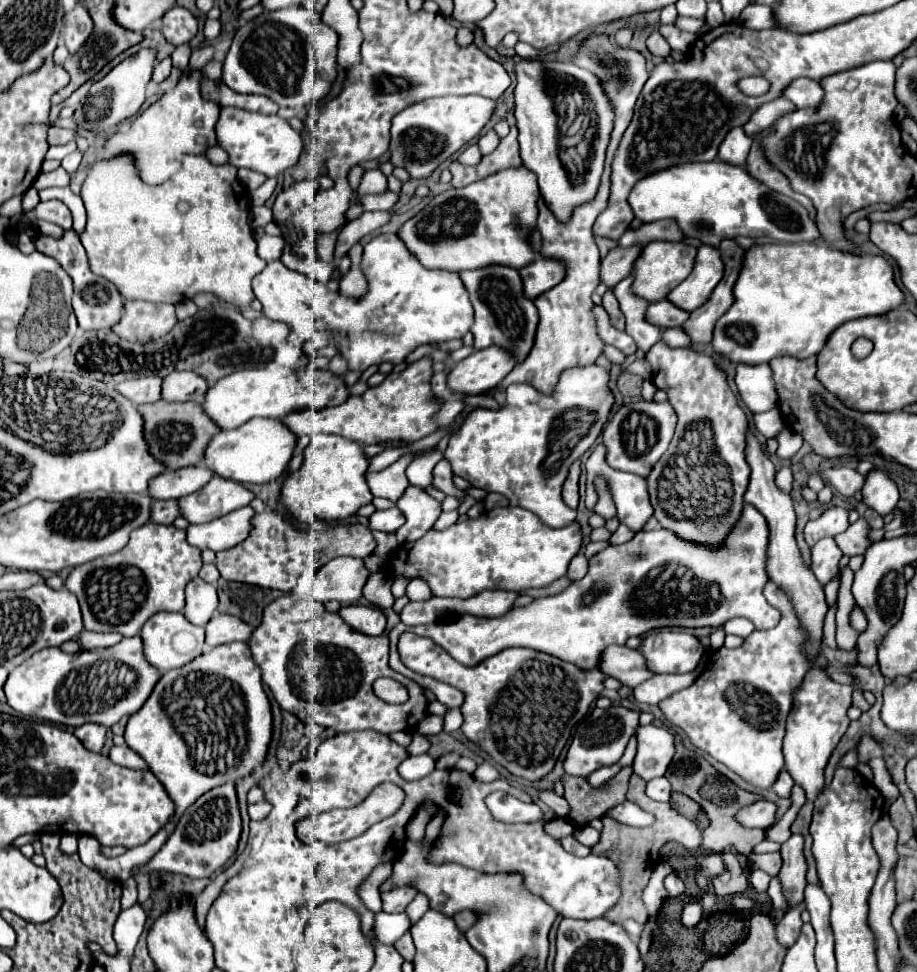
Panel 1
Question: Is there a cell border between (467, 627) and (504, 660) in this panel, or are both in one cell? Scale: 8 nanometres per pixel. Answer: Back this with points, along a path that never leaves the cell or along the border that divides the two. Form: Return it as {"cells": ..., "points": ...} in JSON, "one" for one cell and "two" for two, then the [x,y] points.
{"cells":"two","points":[[469,666],[478,665],[483,659],[491,657],[491,655],[503,651],[503,649],[516,646],[530,649]]}

